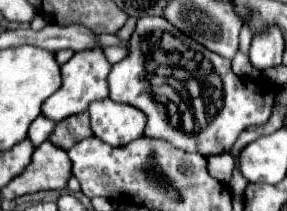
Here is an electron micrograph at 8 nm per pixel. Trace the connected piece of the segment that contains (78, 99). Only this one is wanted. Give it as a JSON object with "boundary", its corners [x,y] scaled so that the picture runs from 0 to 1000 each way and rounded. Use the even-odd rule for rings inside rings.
{"boundary":[[[300,237],[300,246],[265,246],[223,313],[216,313],[216,408],[202,436],[188,436],[146,502],[153,550],[181,559],[181,569],[223,569],[251,540],[279,540],[293,531],[314,483],[328,474],[362,474],[376,464],[376,341],[383,341],[390,303],[369,284],[355,237]],[[334,341],[369,341],[369,351],[334,351]]]}

